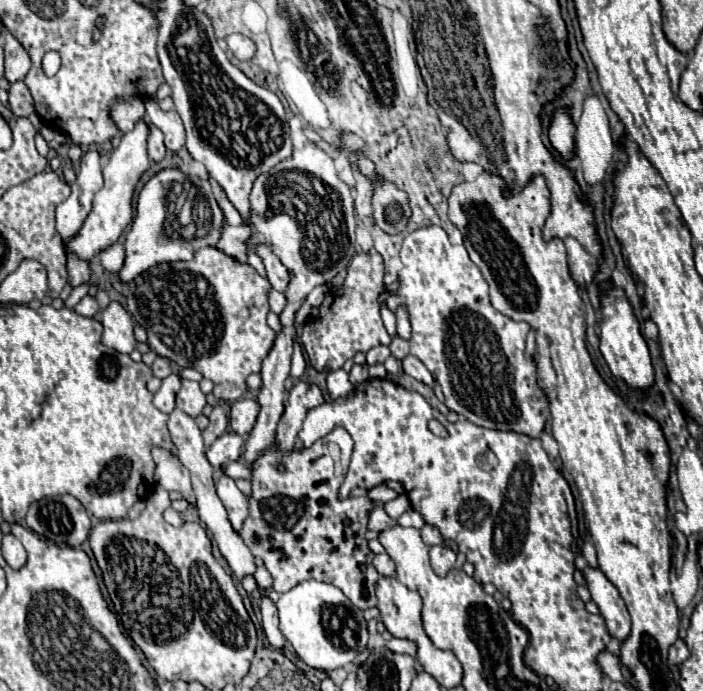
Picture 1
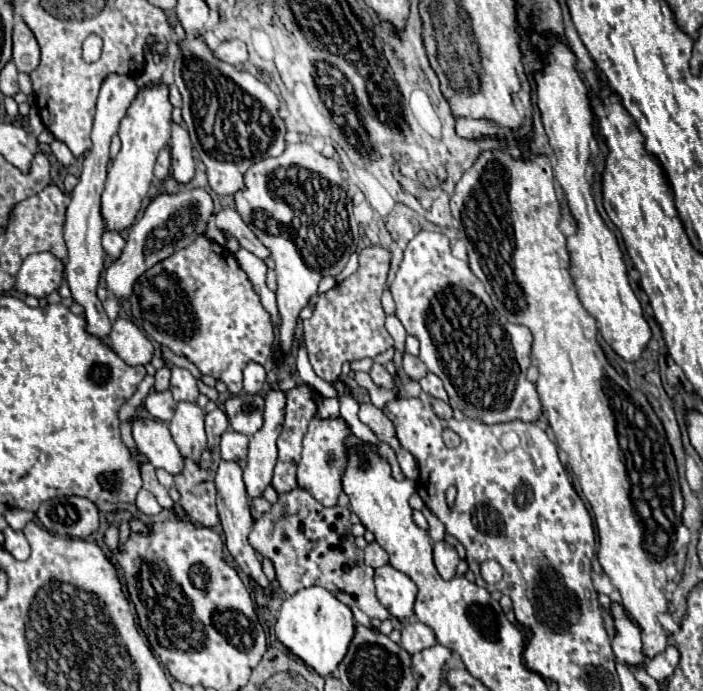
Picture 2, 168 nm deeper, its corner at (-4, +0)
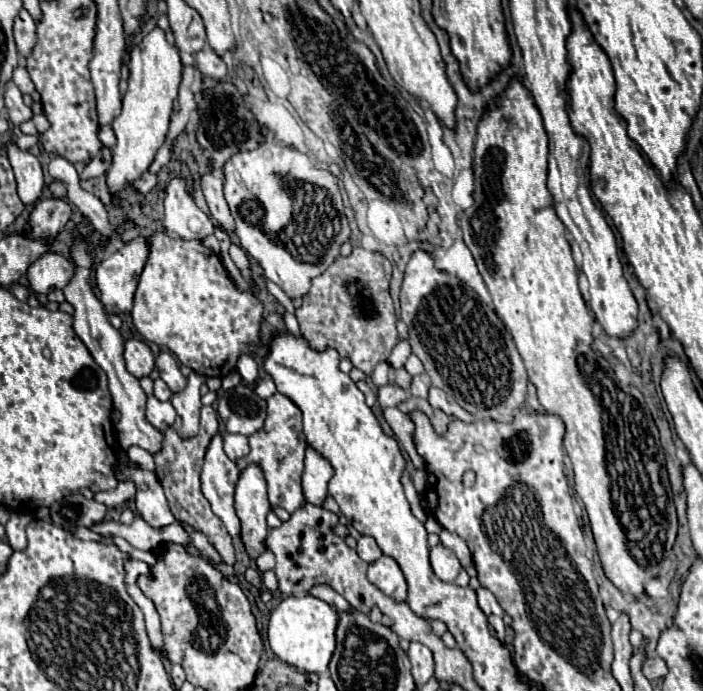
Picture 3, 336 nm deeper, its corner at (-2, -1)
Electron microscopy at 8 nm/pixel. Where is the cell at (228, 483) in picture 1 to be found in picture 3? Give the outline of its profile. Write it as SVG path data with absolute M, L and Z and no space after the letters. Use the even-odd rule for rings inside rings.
M214 435L204 457L202 493L210 501L212 511L222 519L234 541L240 539L240 521L234 509L234 489L240 471L222 449L222 435Z

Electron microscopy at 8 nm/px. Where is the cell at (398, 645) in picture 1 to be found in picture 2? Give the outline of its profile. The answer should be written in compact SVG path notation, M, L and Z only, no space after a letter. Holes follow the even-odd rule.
M412 618L406 624L402 624L400 630L402 630L402 642L400 642L400 646L404 650L408 650L410 654L412 652L420 652L420 650L430 648L432 644L436 644L434 630L430 626L426 626L426 624L418 622L416 618Z

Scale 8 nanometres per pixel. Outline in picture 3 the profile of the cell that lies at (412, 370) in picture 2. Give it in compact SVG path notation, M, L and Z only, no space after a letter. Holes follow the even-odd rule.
M426 373L414 375L412 377L412 385L410 385L410 393L416 395L416 397L426 397L428 395L428 387L430 387L430 377Z

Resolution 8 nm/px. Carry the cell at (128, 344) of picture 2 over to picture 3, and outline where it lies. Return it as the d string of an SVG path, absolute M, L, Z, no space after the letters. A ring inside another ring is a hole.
M126 339L124 361L126 361L126 369L138 379L150 375L150 371L154 369L154 355L150 347L140 339Z

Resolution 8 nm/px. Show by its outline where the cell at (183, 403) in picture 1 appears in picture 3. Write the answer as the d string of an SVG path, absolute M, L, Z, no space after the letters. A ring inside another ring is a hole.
M162 351L162 353L156 357L156 365L158 365L158 369L160 369L160 377L162 377L164 383L170 387L172 393L180 393L180 391L186 387L186 377L180 373L176 359L174 359L168 351Z

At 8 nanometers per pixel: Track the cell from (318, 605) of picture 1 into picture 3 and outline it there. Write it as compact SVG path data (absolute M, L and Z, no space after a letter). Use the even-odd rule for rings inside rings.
M292 595L272 611L268 623L268 641L278 659L296 669L322 675L328 671L330 657L336 649L338 611L314 595Z

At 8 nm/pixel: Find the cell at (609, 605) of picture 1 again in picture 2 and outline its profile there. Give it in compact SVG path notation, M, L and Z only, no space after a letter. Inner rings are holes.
M612 604L612 614L614 614L616 630L618 630L616 638L612 640L612 650L614 650L616 658L628 666L646 664L646 656L642 652L640 630L624 616L624 606Z

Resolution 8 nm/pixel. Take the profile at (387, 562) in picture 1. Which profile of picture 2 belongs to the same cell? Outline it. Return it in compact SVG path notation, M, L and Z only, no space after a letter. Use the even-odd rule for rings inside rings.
M370 542L370 544L364 548L364 554L366 554L364 562L366 562L368 566L372 566L372 568L380 568L380 566L384 566L384 564L388 562L386 550L384 550L382 546L378 546L376 542Z

